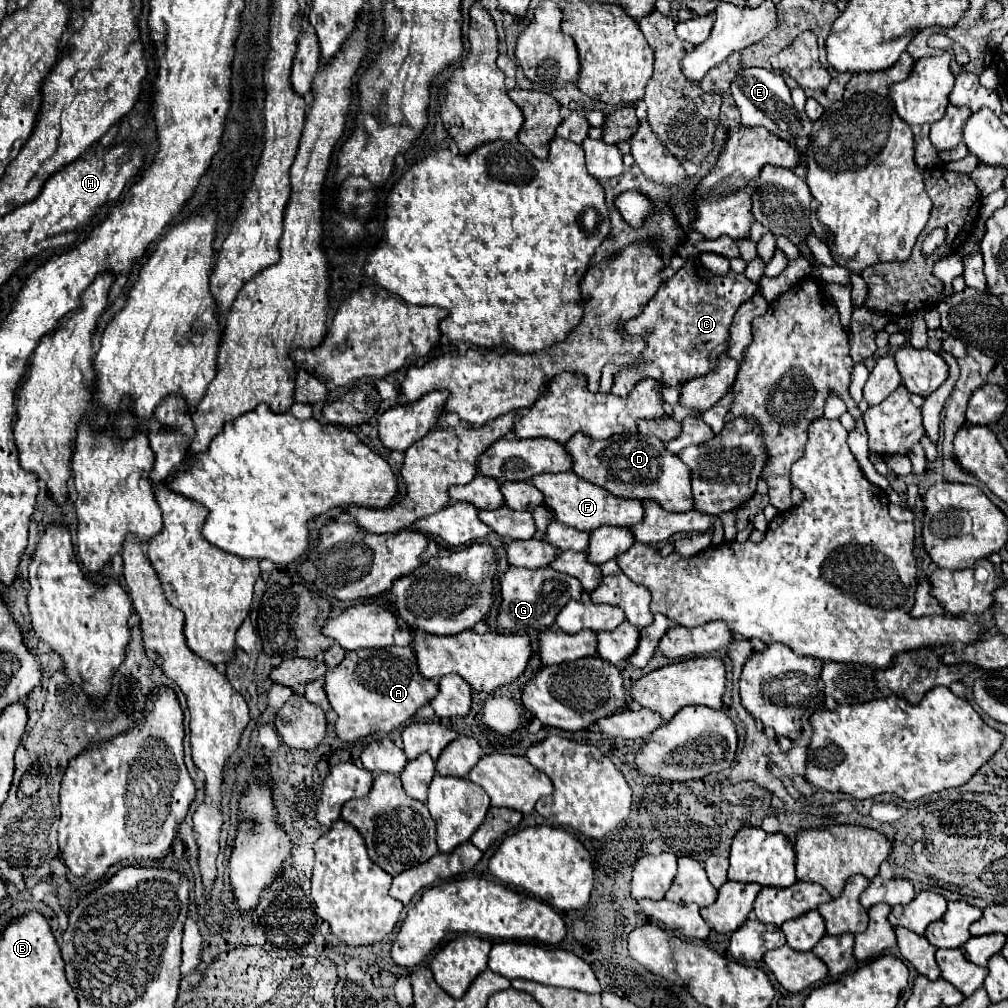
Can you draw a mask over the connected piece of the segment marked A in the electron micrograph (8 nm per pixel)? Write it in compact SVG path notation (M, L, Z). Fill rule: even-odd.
M397 645L347 653L335 671L325 675L325 689L331 707L339 715L335 731L343 741L357 741L377 731L391 733L439 693L439 685L419 673L415 651L411 647Z

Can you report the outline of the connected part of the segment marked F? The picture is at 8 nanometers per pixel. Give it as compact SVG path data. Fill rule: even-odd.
M575 471L569 473L543 473L535 475L531 483L543 491L545 505L553 511L555 519L561 521L567 527L575 527L579 531L595 531L603 525L619 525L619 527L631 527L643 521L645 507L639 499L621 499L611 495L609 491L603 491L603 487L595 487L593 483L587 483Z

